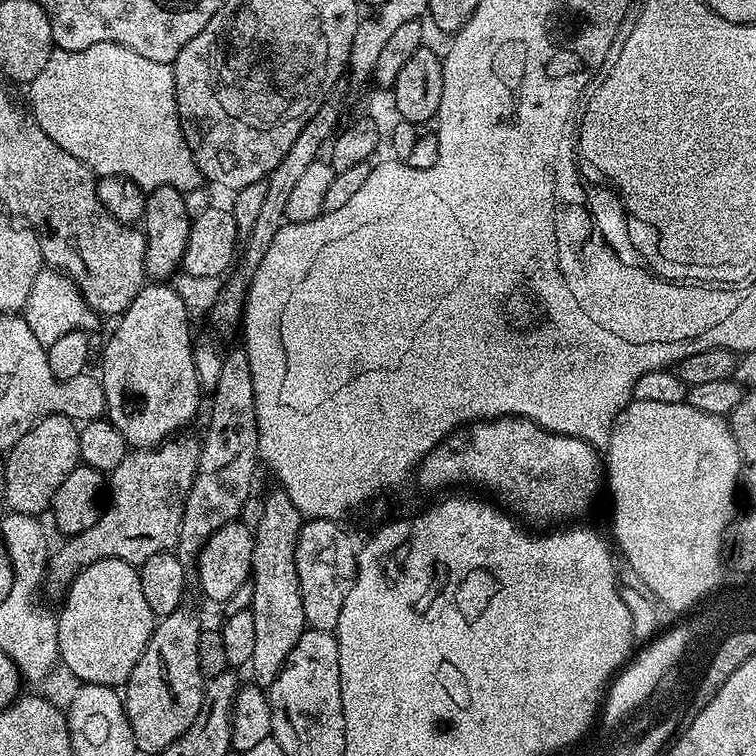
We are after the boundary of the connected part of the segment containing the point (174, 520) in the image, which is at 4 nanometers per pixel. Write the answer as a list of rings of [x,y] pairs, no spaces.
[[[187,436],[169,438],[155,448],[129,451],[122,458],[107,481],[106,492],[112,497],[107,497],[98,522],[90,530],[82,530],[82,534],[67,537],[65,544],[51,553],[46,577],[49,589],[63,593],[82,569],[99,560],[121,560],[139,566],[146,558],[154,558],[154,554],[175,549],[184,499],[199,468],[201,441]]]

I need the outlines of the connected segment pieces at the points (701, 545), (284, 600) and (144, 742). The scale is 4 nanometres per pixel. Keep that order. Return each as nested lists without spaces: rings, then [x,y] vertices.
[[[633,400],[632,403],[627,404],[620,411],[620,415],[616,417],[616,421],[612,424],[612,432],[608,436],[606,451],[608,451],[608,456],[606,452],[606,484],[607,487],[608,484],[612,487],[612,532],[616,535],[617,545],[615,544],[615,547],[617,549],[620,547],[624,551],[624,556],[628,559],[633,574],[641,580],[639,583],[661,605],[664,603],[672,612],[687,613],[689,609],[699,605],[704,600],[702,598],[708,591],[707,596],[717,587],[717,585],[715,586],[716,579],[720,576],[720,551],[723,548],[725,551],[726,548],[726,531],[729,522],[733,519],[732,503],[736,500],[736,492],[738,496],[738,485],[742,480],[740,451],[738,450],[738,442],[734,442],[732,425],[725,417],[706,414],[687,402],[671,404],[670,402]]]
[[[275,491],[265,498],[252,533],[250,583],[254,598],[250,611],[254,614],[254,654],[250,671],[254,683],[265,690],[271,689],[290,650],[294,650],[298,638],[302,638],[306,631],[302,592],[298,586],[298,566],[294,562],[302,517],[284,491]]]
[[[181,606],[153,627],[142,658],[138,658],[128,683],[122,688],[125,713],[137,753],[163,754],[190,730],[204,701],[205,683],[206,676],[200,673],[200,620],[188,606]]]

